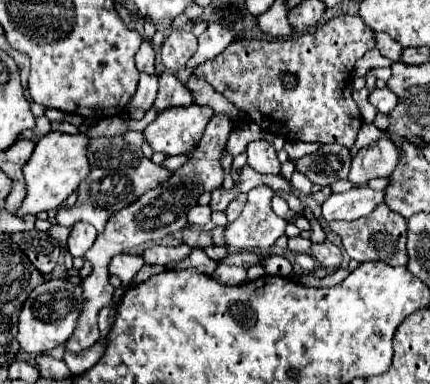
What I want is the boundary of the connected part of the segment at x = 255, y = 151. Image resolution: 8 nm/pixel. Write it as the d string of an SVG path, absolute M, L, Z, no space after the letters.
M257 140L257 142L251 142L247 146L247 164L261 172L261 174L281 174L281 162L277 160L277 152L275 148L265 142L265 140Z

